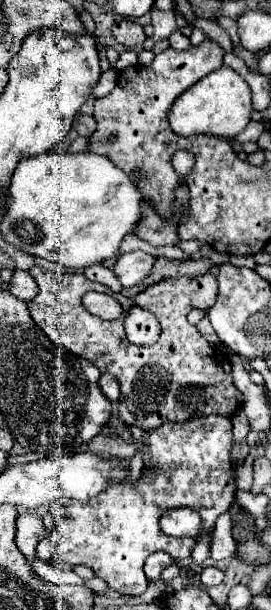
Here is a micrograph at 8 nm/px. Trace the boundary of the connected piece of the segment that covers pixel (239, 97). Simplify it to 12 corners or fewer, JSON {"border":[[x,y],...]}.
{"border":[[221,65],[169,113],[183,137],[235,137],[253,101],[247,81]]}

